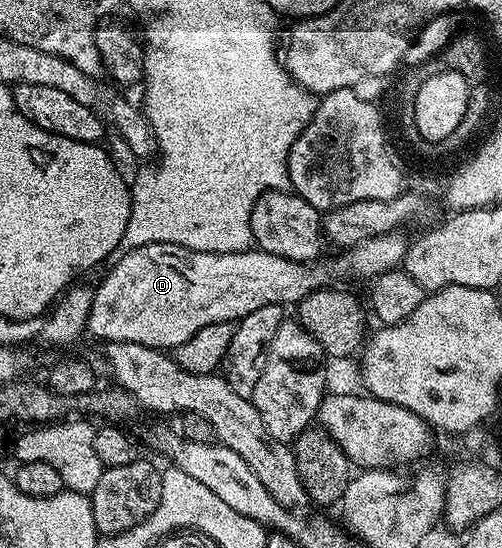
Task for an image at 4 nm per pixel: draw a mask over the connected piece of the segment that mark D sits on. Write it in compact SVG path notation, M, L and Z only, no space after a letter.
M391 232L385 236L378 238L366 238L366 242L362 242L358 246L349 248L339 253L337 260L332 260L323 268L320 262L301 262L298 260L287 260L286 258L278 258L278 254L270 254L269 252L261 252L259 250L249 250L246 252L199 252L198 250L190 250L183 248L177 244L151 244L150 246L138 246L131 248L130 251L123 253L119 258L120 261L109 270L104 276L104 281L100 285L95 285L92 294L92 305L90 306L90 314L86 325L87 335L90 337L97 336L100 342L134 342L142 346L150 346L161 350L174 350L182 342L186 342L186 338L194 338L194 334L198 334L198 330L202 330L202 326L214 326L218 322L226 322L227 324L238 322L246 314L254 314L254 310L258 310L258 306L270 306L271 304L279 304L281 306L299 305L300 301L306 298L306 294L317 292L319 288L325 287L324 272L328 276L357 276L365 282L371 281L377 276L381 276L383 272L395 269L397 265L404 259L404 249L406 240L400 237L400 234Z

